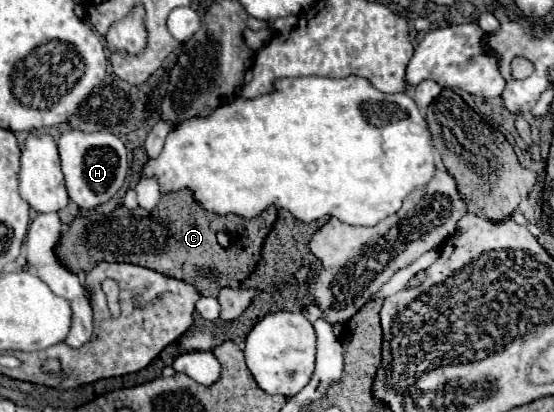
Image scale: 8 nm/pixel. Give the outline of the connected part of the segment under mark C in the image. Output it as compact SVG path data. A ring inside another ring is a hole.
M181 189L175 193L167 193L161 197L159 205L151 211L145 211L141 207L127 209L125 205L115 207L111 211L93 211L89 215L75 217L69 223L69 229L61 235L61 241L57 245L59 259L71 269L77 271L91 271L99 261L119 261L119 263L135 263L147 269L153 269L157 273L163 273L173 279L181 279L189 285L193 285L201 295L205 297L217 297L223 287L239 287L241 281L245 281L261 261L261 249L263 243L273 229L277 221L277 209L269 207L267 213L261 213L259 217L251 221L243 221L241 217L215 217L203 207L195 205L193 197L189 195L189 189ZM219 231L227 231L231 235L229 247L221 247L215 239Z

